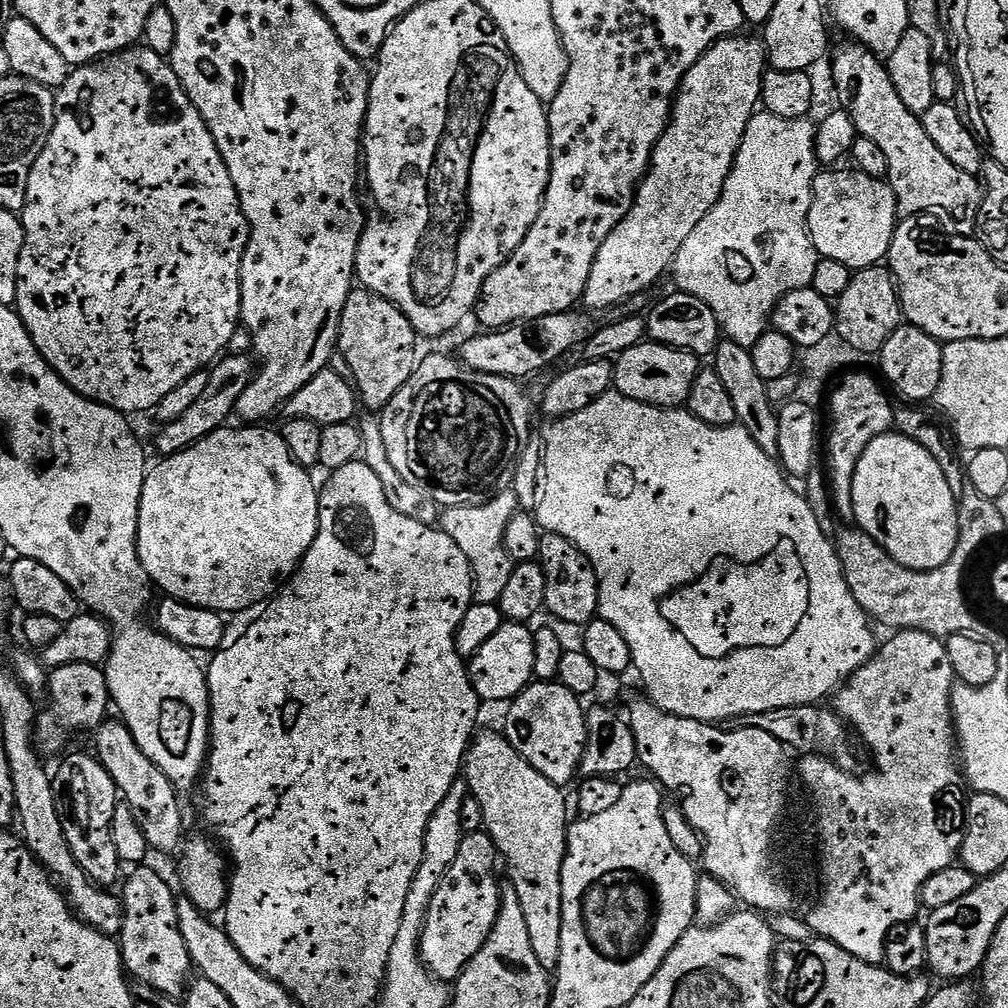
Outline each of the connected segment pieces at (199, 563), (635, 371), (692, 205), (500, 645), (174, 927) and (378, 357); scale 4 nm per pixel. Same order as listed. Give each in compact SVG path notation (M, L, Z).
M225 426L217 432L211 432L204 440L192 444L173 456L165 456L156 469L149 471L144 478L142 498L140 499L140 521L136 535L136 549L140 555L142 566L146 570L149 581L157 589L164 591L165 597L180 600L195 608L209 608L212 612L229 614L228 612L244 612L255 604L263 605L269 598L277 595L281 587L292 579L292 575L300 567L300 561L310 550L318 530L320 517L320 494L318 484L311 480L309 469L304 468L290 454L283 435L279 431L271 432L268 426Z
M641 342L619 353L614 360L614 388L634 402L659 408L679 408L687 405L690 386L702 371L702 360L686 350L671 348L655 342Z
M744 35L729 36L728 39L719 40L718 43L713 44L712 47L704 51L702 58L698 58L698 62L694 62L694 66L690 66L690 70L684 76L683 82L680 83L680 90L674 97L672 119L669 120L668 128L662 134L662 138L656 143L656 148L652 152L652 163L649 164L643 180L640 181L636 189L636 201L632 204L632 209L624 214L622 222L618 222L618 226L614 226L610 238L606 238L606 242L602 242L602 246L598 250L598 258L594 258L594 266L590 270L590 278L586 282L586 290L582 297L582 304L585 309L600 308L599 310L607 310L631 300L634 296L647 293L647 288L651 284L658 283L660 275L663 272L665 275L671 269L678 250L682 250L682 242L686 242L686 238L690 238L694 226L698 226L698 222L702 222L702 218L706 218L706 214L710 214L712 207L719 202L722 190L726 186L726 178L730 174L733 162L736 161L740 143L746 134L746 126L752 121L753 116L757 115L762 104L760 91L762 90L762 82L766 71L766 49L759 39L751 40L750 37Z
M504 623L467 661L468 677L481 701L503 705L524 693L534 680L534 638L528 624Z
M133 867L128 881L127 876L123 881L124 921L118 937L120 956L124 959L127 975L133 981L167 996L180 998L185 995L194 969L186 942L182 942L182 930L178 930L178 896L154 869L148 867Z
M353 287L346 298L346 306L342 306L338 356L348 363L347 371L358 393L359 403L363 407L365 404L373 414L385 408L390 398L394 398L394 394L398 394L414 374L418 363L416 340L416 327L402 310L398 310L398 306L366 288Z

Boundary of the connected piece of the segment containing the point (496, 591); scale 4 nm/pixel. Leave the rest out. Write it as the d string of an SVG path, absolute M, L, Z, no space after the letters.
M515 491L500 492L485 504L476 504L473 508L458 506L443 509L439 514L439 527L443 528L454 542L458 542L458 550L466 554L472 567L472 582L474 585L474 600L478 604L495 604L500 599L502 589L510 583L510 574L514 567L512 555L506 550L506 526L510 518L518 511Z

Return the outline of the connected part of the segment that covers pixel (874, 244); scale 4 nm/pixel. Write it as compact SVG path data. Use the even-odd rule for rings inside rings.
M840 170L821 171L812 187L812 205L808 215L810 238L823 259L842 262L842 266L853 270L879 265L887 257L898 223L896 195L892 185L888 183L887 179L875 180L859 170L836 171Z

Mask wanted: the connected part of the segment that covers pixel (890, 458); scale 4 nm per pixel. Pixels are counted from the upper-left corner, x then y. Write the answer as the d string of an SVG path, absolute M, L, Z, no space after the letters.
M895 430L885 431L884 435L874 438L874 442L870 442L870 446L866 446L858 458L858 466L854 470L852 505L854 520L859 528L870 534L893 559L906 568L934 571L943 567L954 554L960 533L958 494L950 490L950 482L946 482L942 466L934 462L934 454Z

